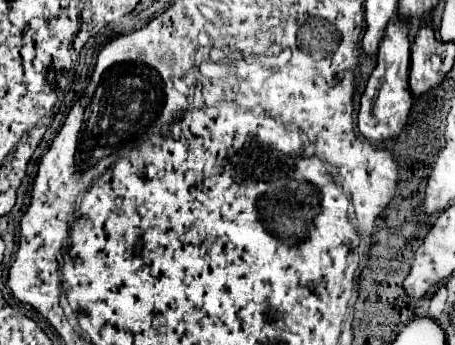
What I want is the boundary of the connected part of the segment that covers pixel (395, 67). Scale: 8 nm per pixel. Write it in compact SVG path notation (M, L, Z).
M402 18L390 20L386 24L382 40L378 44L378 64L368 80L366 92L362 96L360 114L358 114L358 130L368 140L382 142L382 140L394 138L406 126L408 112L412 106L412 94L410 94L410 84L408 84L408 74L410 74L408 32L410 32L408 20L402 20Z

